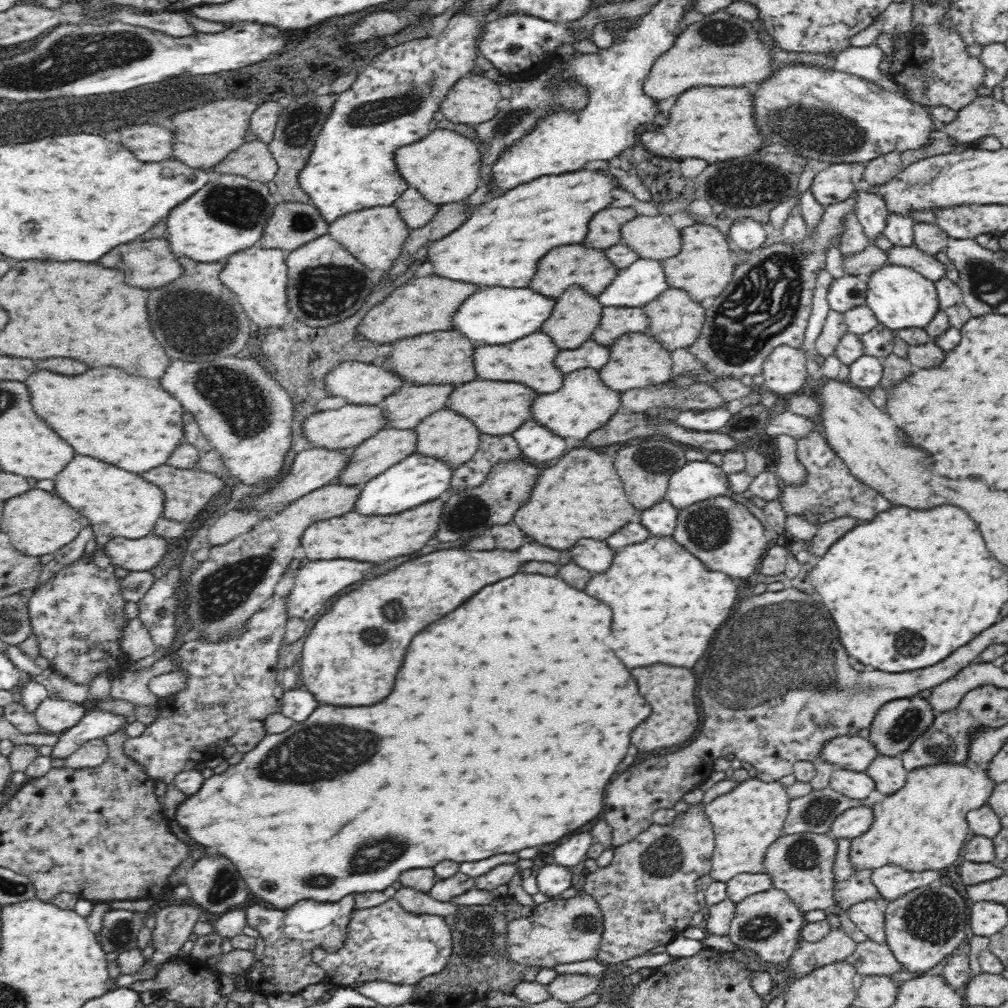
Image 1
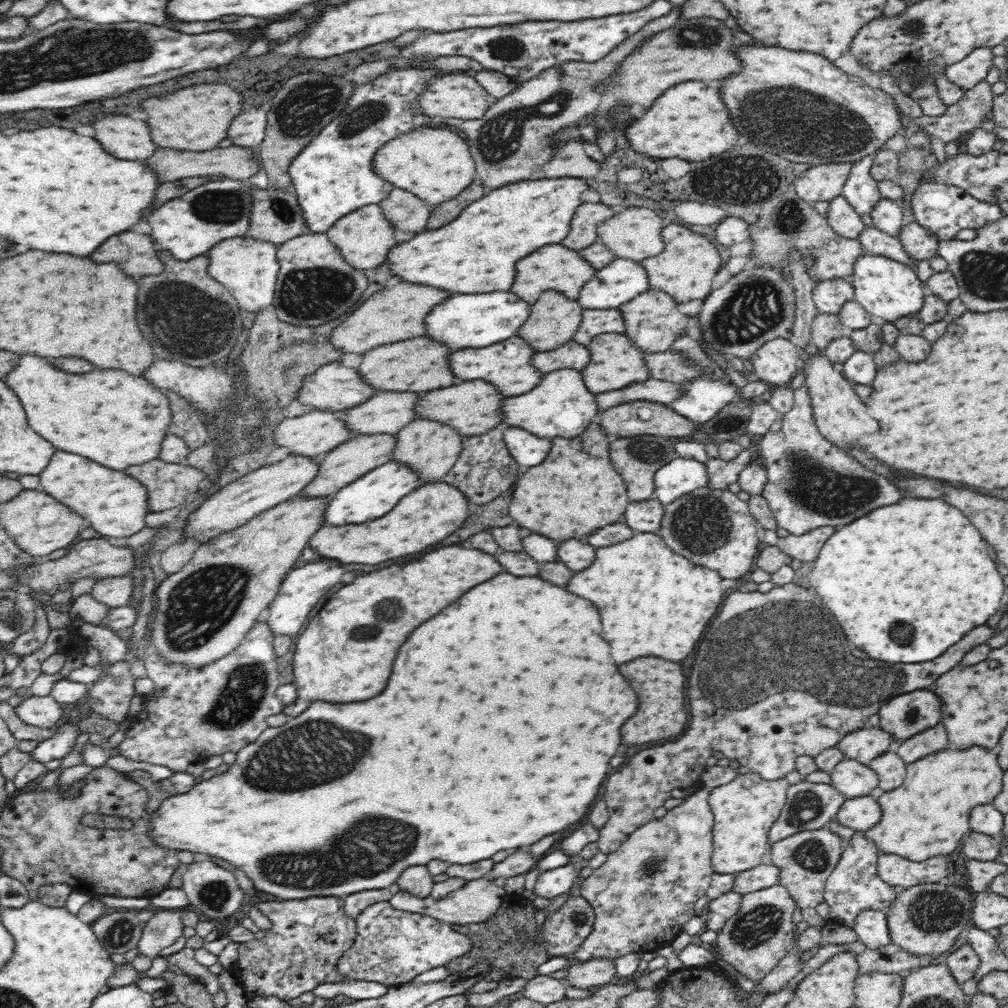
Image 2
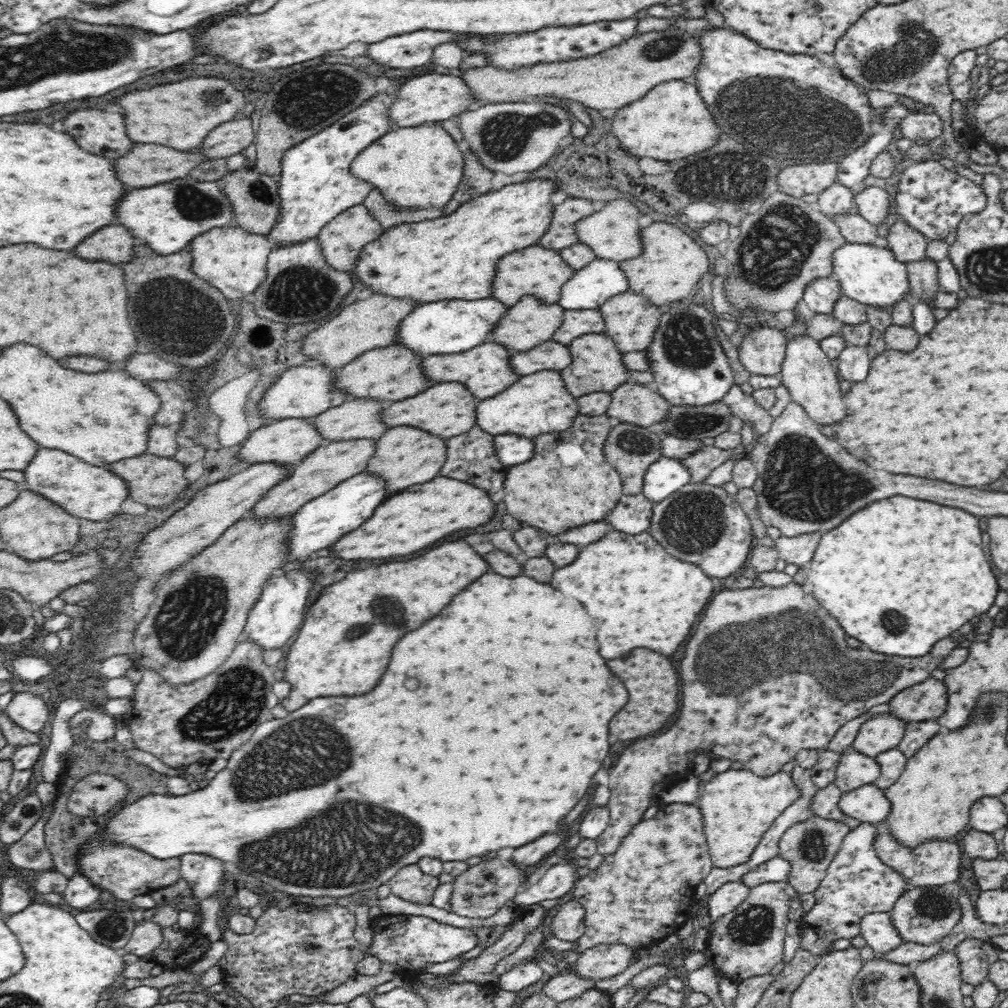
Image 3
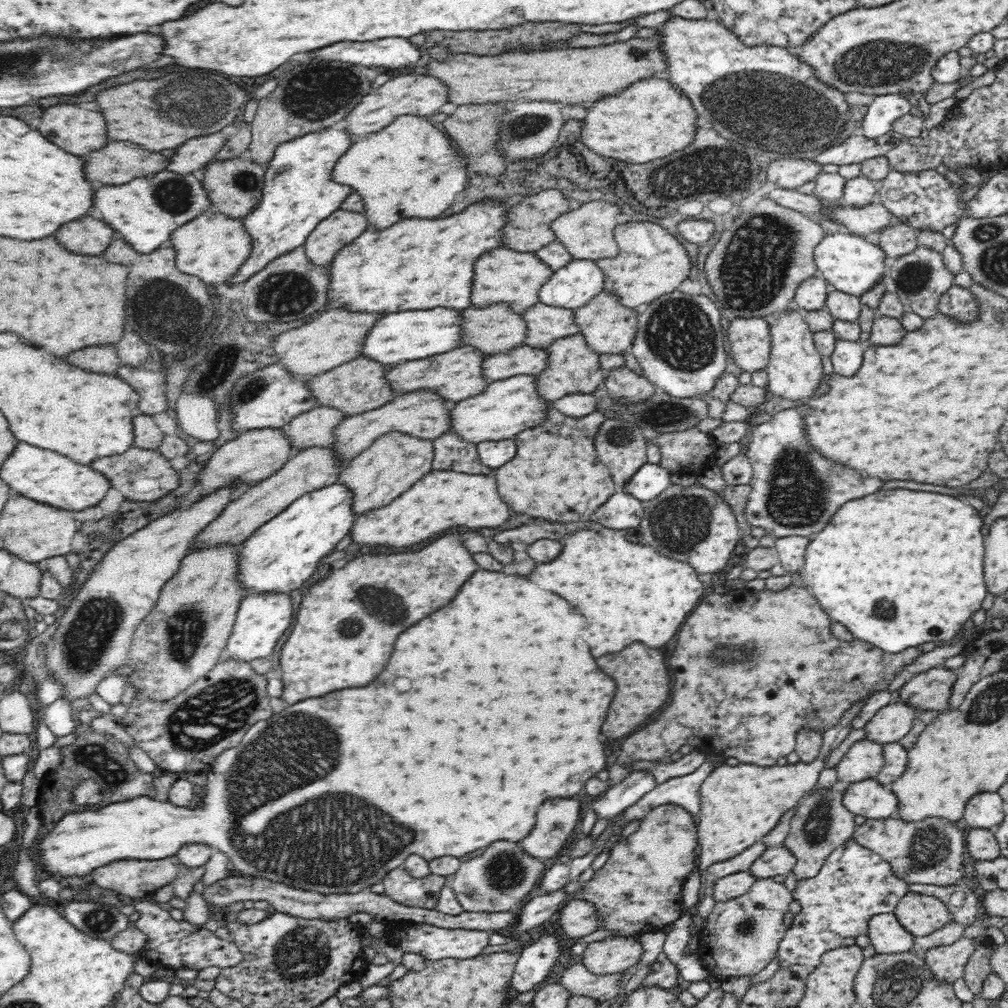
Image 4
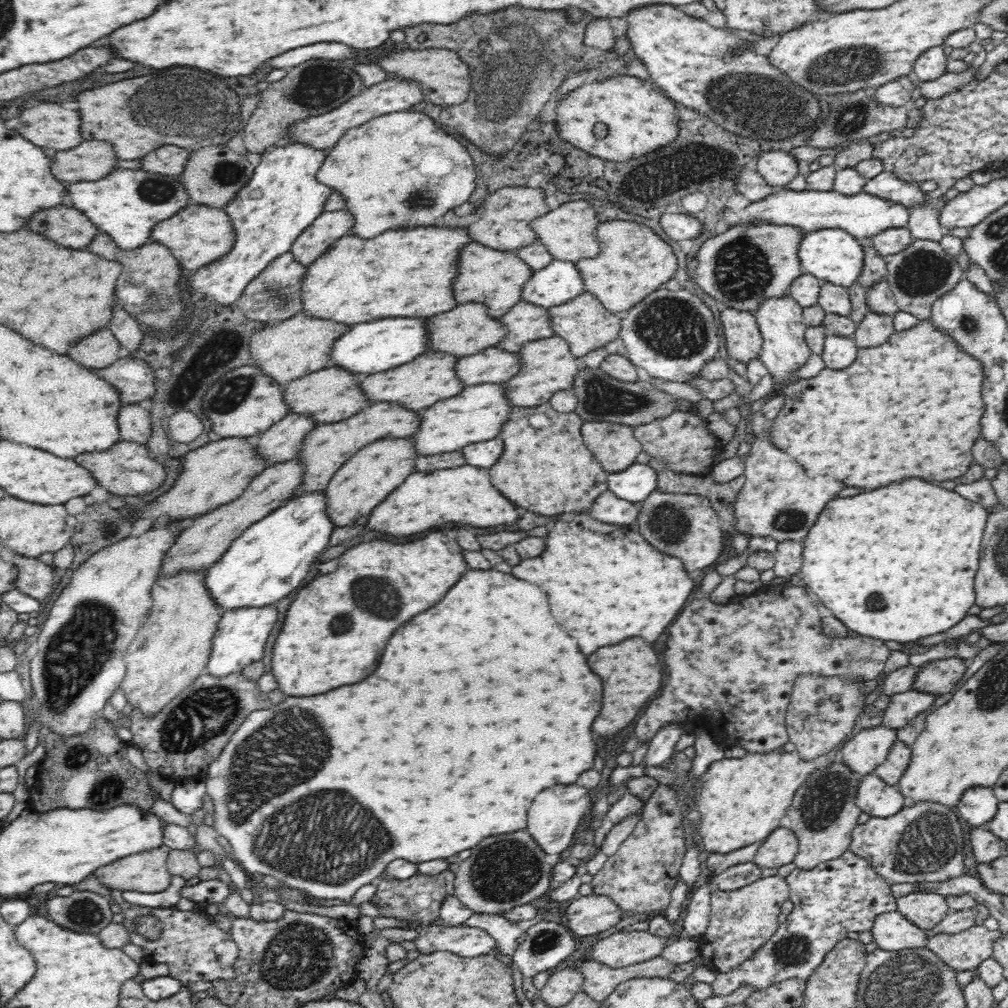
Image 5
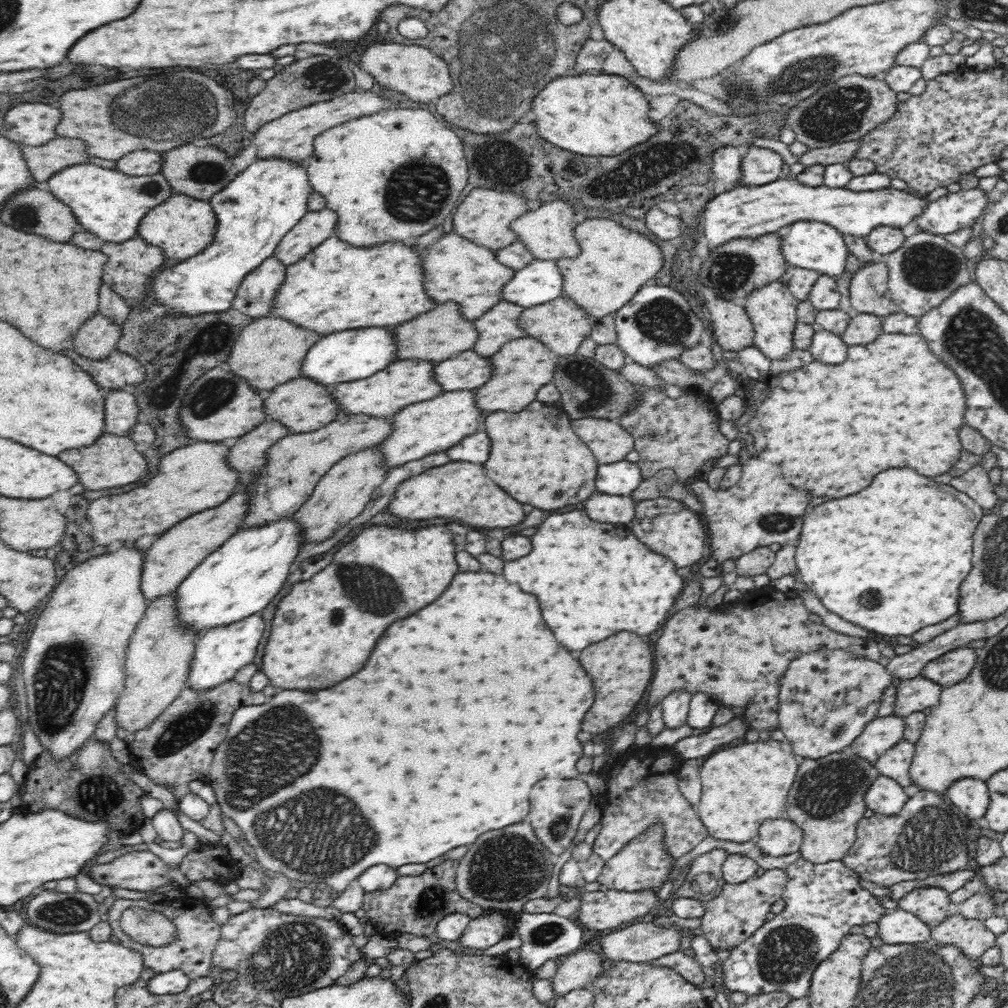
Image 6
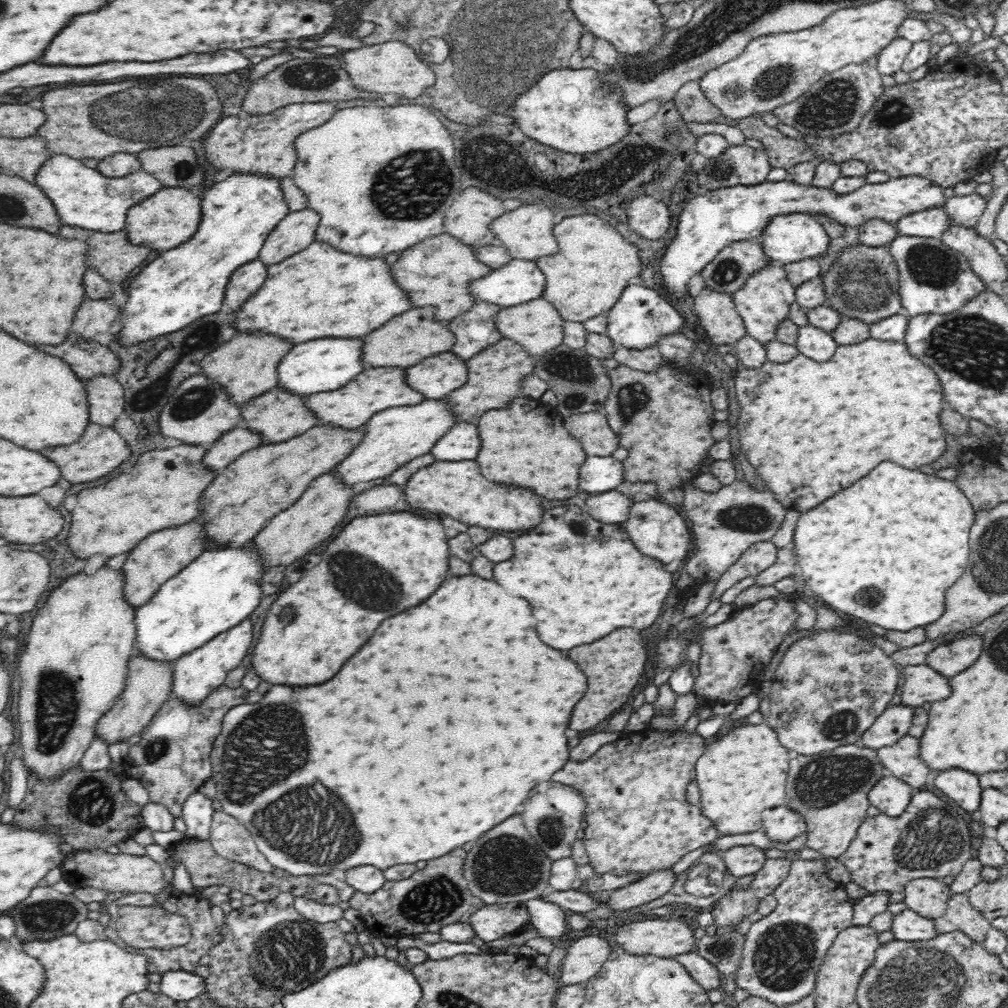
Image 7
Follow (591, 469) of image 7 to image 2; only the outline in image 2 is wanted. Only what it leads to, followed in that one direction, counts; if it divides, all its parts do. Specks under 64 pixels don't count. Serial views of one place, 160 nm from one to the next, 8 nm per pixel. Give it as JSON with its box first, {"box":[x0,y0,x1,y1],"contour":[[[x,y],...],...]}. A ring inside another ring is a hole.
{"box":[654,458,709,506],"contour":[[[675,458],[670,464],[661,466],[654,475],[654,499],[664,506],[677,498],[709,486],[709,474],[705,463],[694,459]]]}

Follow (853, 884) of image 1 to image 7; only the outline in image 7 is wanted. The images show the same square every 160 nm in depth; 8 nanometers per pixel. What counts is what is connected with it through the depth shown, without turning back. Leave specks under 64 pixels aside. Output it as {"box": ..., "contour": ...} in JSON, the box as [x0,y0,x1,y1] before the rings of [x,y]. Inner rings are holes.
{"box":[734,859,859,1007],"contour":[[[795,859],[791,861],[790,870],[786,880],[773,892],[777,900],[776,910],[762,920],[750,924],[745,934],[742,960],[738,970],[734,972],[734,983],[751,994],[765,998],[778,1007],[792,1004],[802,1000],[802,997],[813,994],[816,982],[816,972],[825,959],[826,953],[833,945],[839,932],[851,926],[854,918],[855,904],[859,901],[853,899],[846,892],[845,886],[828,876],[828,863],[826,860]]]}

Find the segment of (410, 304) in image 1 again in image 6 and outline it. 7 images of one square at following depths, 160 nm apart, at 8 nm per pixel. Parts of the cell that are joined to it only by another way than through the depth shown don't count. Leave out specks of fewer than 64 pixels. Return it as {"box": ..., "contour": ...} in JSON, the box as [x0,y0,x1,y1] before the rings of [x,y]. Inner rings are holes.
{"box":[225,316,324,391],"contour":[[[276,316],[256,319],[245,328],[240,338],[236,340],[225,367],[246,379],[248,384],[258,391],[272,390],[279,384],[302,376],[301,370],[305,356],[310,348],[324,336]]]}

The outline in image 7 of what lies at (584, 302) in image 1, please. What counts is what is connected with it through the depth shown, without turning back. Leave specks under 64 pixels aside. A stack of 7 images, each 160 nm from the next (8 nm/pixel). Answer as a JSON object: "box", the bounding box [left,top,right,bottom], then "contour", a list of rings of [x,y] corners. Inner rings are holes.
{"box":[363,306,456,367],"contour":[[[435,306],[414,307],[408,312],[394,316],[380,328],[363,337],[363,361],[367,367],[410,367],[425,358],[451,352],[456,342],[455,334],[449,329],[449,323],[438,320]]]}

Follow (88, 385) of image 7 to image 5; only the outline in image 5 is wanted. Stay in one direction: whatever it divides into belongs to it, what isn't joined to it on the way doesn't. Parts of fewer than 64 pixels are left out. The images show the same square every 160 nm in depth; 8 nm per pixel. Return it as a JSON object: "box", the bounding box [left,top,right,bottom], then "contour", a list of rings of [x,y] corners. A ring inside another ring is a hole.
{"box":[117,404,154,445],"contour":[[[124,404],[119,410],[117,421],[124,441],[146,445],[154,432],[151,414],[144,404]]]}

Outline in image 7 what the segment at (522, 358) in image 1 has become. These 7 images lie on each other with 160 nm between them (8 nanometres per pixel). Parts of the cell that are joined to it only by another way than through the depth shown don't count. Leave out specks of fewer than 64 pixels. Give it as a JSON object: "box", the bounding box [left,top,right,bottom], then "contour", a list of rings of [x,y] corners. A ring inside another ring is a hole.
{"box":[305,367,425,429],"contour":[[[367,367],[356,380],[351,380],[338,390],[317,392],[305,397],[305,403],[314,411],[319,424],[332,424],[344,429],[358,429],[365,425],[377,412],[399,406],[420,404],[425,396],[414,390],[405,379],[407,367]]]}

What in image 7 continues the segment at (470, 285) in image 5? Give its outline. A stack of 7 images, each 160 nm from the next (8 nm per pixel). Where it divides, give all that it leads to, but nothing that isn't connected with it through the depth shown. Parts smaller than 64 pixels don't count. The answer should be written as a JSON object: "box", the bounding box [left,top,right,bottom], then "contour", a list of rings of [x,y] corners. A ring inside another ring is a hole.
{"box":[392,232,493,322],"contour":[[[445,232],[401,251],[398,260],[392,264],[394,278],[406,290],[413,306],[435,306],[435,316],[444,322],[469,311],[480,302],[472,297],[469,284],[490,275],[492,271],[493,268],[478,260],[474,247]]]}

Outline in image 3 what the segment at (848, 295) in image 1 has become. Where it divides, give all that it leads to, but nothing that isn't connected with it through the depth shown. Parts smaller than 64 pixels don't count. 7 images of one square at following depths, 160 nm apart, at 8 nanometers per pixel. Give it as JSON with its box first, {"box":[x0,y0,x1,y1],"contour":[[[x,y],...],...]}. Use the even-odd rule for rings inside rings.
{"box":[803,276,843,314],"contour":[[[833,276],[813,280],[805,289],[803,300],[816,313],[832,314],[834,304],[843,295],[840,283]]]}

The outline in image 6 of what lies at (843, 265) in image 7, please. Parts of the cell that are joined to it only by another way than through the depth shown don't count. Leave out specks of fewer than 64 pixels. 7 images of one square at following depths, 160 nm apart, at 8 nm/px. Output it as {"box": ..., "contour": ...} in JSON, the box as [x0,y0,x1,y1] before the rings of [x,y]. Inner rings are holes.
{"box":[850,263,898,317],"contour":[[[885,263],[862,264],[850,281],[850,300],[859,313],[880,317],[898,310],[887,291],[888,267]]]}

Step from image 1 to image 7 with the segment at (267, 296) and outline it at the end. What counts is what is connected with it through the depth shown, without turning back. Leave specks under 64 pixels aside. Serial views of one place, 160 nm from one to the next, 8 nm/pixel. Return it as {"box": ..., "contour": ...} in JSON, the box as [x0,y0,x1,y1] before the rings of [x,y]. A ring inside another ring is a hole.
{"box":[125,187,202,251],"contour":[[[163,187],[154,196],[133,206],[127,215],[125,232],[132,244],[167,251],[187,243],[196,234],[202,222],[202,205],[200,198],[188,189]]]}

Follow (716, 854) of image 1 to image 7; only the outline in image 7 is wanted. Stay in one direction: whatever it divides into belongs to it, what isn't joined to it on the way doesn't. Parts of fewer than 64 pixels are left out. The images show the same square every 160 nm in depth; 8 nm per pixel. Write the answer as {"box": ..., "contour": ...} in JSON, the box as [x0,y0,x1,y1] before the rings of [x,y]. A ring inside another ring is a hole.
{"box":[695,722,792,836],"contour":[[[765,722],[734,728],[703,750],[695,765],[699,806],[702,815],[714,823],[719,836],[760,831],[762,812],[786,805],[785,786],[792,755],[779,741],[778,733]]]}

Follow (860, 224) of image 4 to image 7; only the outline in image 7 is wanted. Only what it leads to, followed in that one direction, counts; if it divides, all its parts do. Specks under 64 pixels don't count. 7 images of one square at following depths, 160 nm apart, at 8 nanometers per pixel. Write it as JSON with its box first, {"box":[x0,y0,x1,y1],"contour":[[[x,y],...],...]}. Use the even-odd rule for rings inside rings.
{"box":[660,176,944,298],"contour":[[[920,176],[890,179],[884,184],[866,184],[856,192],[838,194],[828,188],[802,185],[796,182],[767,181],[754,187],[737,185],[729,188],[712,189],[705,196],[698,196],[686,203],[684,212],[678,217],[678,230],[660,262],[662,284],[672,296],[680,298],[686,294],[690,278],[714,260],[715,256],[730,243],[741,240],[759,239],[766,226],[775,216],[804,213],[810,216],[824,215],[845,228],[860,229],[877,218],[896,225],[902,217],[944,205],[943,188],[922,179]]]}

